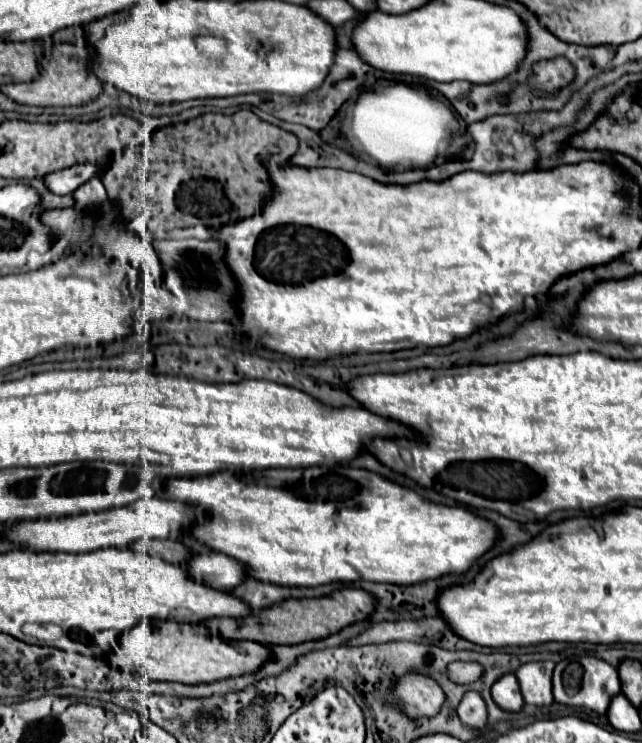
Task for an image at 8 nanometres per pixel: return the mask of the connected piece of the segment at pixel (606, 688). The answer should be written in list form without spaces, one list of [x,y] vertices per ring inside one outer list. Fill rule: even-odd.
[[[570,656],[556,664],[554,668],[554,700],[566,706],[590,708],[598,714],[606,714],[612,694],[620,694],[618,672],[612,664],[596,656]]]

